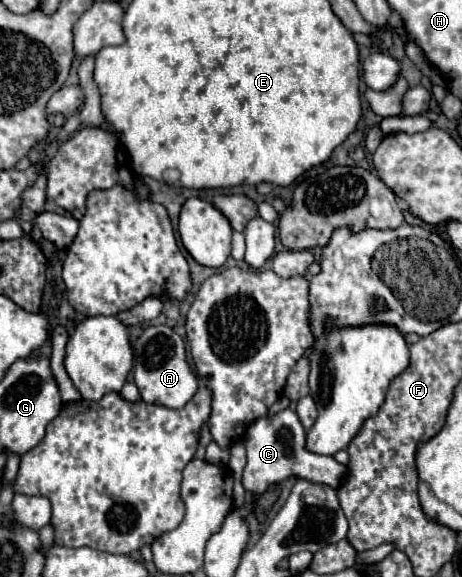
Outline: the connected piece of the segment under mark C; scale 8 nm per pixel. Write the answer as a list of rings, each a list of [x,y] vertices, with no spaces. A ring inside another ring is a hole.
[[[282,409],[274,413],[272,417],[256,419],[246,431],[244,447],[248,453],[248,461],[246,461],[244,475],[242,475],[242,485],[244,485],[244,491],[252,499],[258,499],[270,485],[284,481],[292,475],[300,479],[308,479],[312,483],[330,485],[334,489],[342,483],[346,475],[346,467],[336,463],[332,457],[316,455],[306,449],[306,431],[292,409]]]

